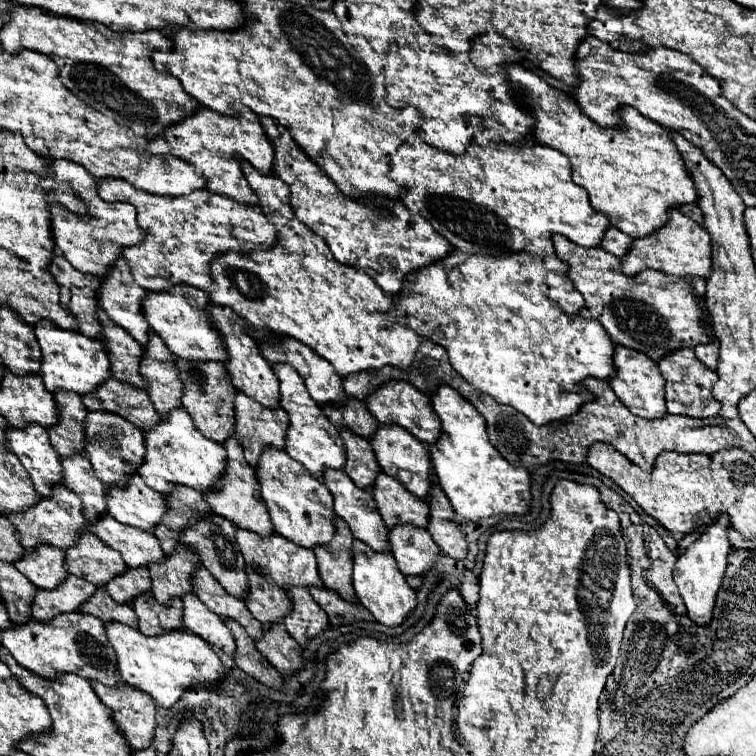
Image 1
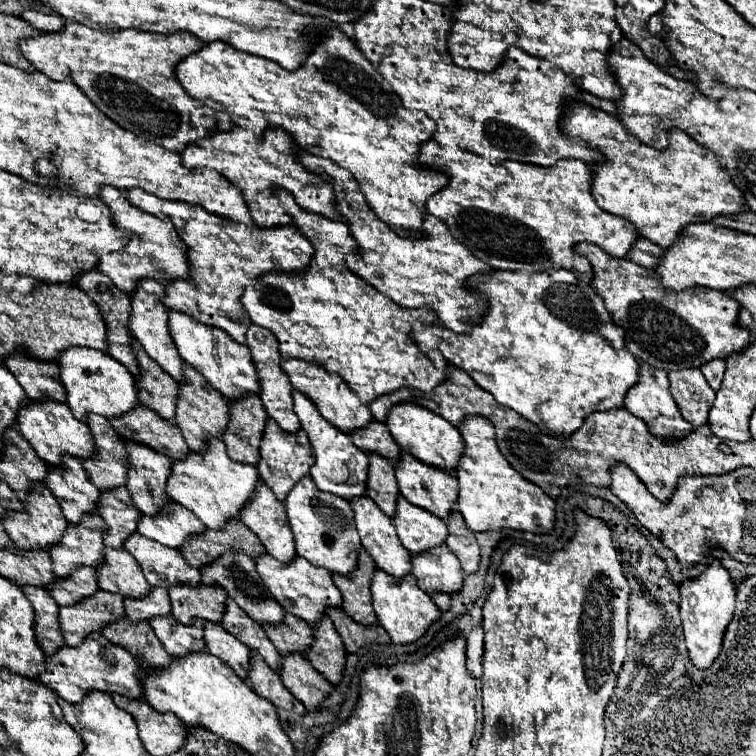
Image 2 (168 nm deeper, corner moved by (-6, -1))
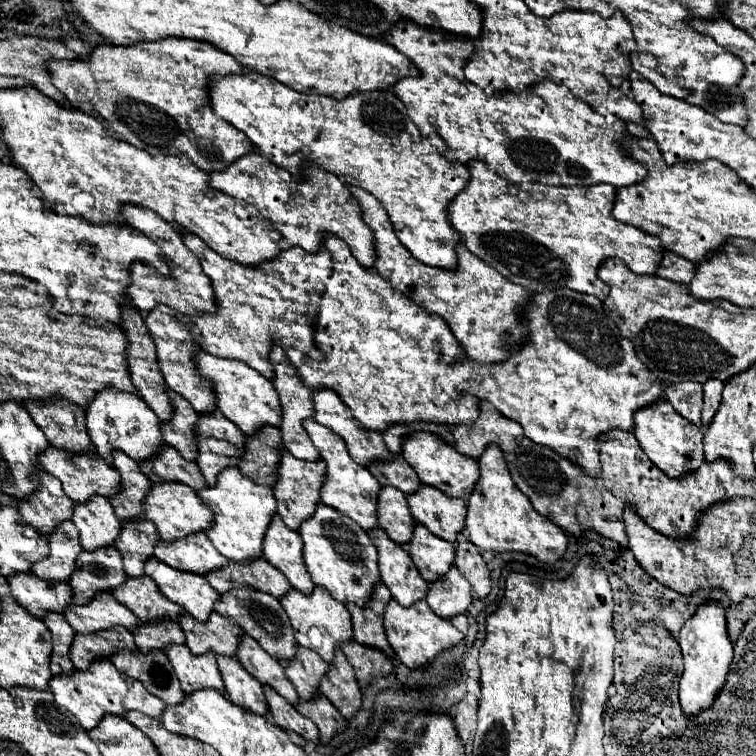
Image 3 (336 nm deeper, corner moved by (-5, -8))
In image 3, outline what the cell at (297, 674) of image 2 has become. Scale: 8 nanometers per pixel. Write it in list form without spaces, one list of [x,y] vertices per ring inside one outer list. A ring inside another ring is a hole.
[[[315,696],[313,700],[299,700],[297,712],[311,718],[321,732],[321,744],[329,744],[337,732],[347,728],[347,720],[335,710],[335,706],[325,696]]]

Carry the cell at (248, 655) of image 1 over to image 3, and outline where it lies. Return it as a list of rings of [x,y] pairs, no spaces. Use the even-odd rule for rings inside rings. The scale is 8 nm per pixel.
[[[265,686],[265,696],[267,696],[267,704],[269,704],[269,710],[271,710],[273,722],[279,728],[291,730],[291,732],[303,736],[309,742],[319,742],[319,730],[309,718],[301,716],[291,704],[283,702],[283,698],[275,690],[271,690],[269,686]]]

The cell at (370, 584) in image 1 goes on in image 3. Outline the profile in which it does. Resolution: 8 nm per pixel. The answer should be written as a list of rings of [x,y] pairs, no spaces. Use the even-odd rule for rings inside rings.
[[[391,600],[385,610],[385,632],[395,652],[395,658],[411,670],[431,664],[437,658],[437,654],[457,646],[465,638],[449,620],[439,618],[435,612],[431,612],[425,600],[419,600],[409,608],[403,608],[395,600]]]

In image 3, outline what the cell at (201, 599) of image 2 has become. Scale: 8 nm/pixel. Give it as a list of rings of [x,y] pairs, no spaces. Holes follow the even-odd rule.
[[[217,612],[209,616],[209,622],[197,622],[189,614],[181,616],[181,628],[187,638],[187,646],[191,654],[201,656],[207,652],[213,652],[217,656],[237,656],[237,648],[243,636],[243,630],[235,626],[231,620],[225,620]]]

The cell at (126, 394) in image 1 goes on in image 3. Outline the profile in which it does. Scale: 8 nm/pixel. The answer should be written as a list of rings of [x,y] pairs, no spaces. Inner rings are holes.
[[[163,446],[157,458],[141,462],[139,468],[143,470],[143,474],[147,474],[151,482],[183,482],[185,486],[191,486],[195,492],[207,486],[203,474],[199,474],[199,466],[187,462],[171,446]]]

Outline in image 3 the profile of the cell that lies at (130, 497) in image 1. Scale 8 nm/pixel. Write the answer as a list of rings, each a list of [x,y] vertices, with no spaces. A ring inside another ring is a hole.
[[[191,534],[175,542],[159,540],[155,546],[155,558],[167,566],[175,566],[177,570],[193,572],[199,576],[207,576],[209,572],[229,564],[229,560],[217,552],[205,534]]]

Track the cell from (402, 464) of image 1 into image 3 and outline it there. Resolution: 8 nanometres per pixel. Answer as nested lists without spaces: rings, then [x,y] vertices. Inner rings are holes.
[[[423,486],[407,496],[413,518],[431,534],[455,544],[457,534],[465,528],[467,504],[465,500],[447,498],[433,486]]]

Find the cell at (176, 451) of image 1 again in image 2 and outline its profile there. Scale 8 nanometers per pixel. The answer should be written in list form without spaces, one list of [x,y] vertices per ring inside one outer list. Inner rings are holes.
[[[208,437],[202,451],[190,451],[186,459],[172,459],[172,471],[166,481],[166,493],[190,509],[208,529],[220,529],[228,519],[238,517],[240,509],[254,495],[258,471],[252,465],[236,463],[226,455],[226,447],[220,439]]]

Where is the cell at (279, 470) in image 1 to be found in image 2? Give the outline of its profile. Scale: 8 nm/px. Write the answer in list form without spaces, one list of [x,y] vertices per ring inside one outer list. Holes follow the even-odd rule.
[[[306,475],[288,493],[288,497],[284,499],[284,507],[286,507],[286,515],[294,535],[298,555],[308,559],[312,565],[328,569],[330,573],[346,575],[356,567],[356,557],[362,545],[354,525],[354,513],[346,499],[320,491],[312,483],[312,477]],[[334,551],[340,551],[340,553],[334,553]]]

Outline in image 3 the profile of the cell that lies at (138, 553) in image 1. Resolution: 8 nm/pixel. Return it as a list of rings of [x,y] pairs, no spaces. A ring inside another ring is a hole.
[[[157,558],[145,562],[145,574],[155,580],[169,600],[181,604],[199,622],[207,622],[215,602],[221,598],[203,576],[175,570]]]

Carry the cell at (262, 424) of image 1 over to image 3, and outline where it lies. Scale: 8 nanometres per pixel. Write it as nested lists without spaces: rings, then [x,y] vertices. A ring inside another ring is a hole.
[[[287,450],[281,454],[281,462],[279,462],[279,478],[277,484],[273,488],[275,500],[277,500],[277,514],[283,518],[283,522],[291,528],[291,530],[299,530],[301,522],[305,522],[307,518],[311,518],[311,514],[315,514],[315,506],[319,504],[319,490],[325,482],[325,462],[305,462],[295,458],[293,454],[289,454]]]

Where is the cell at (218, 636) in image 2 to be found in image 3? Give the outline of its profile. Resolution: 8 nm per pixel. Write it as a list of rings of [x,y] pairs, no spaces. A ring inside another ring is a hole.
[[[217,658],[217,662],[219,662],[219,670],[223,676],[229,700],[241,708],[251,710],[253,714],[259,714],[265,718],[269,708],[267,708],[267,700],[263,694],[263,686],[255,678],[251,678],[251,674],[247,674],[247,670],[243,670],[239,660]]]

